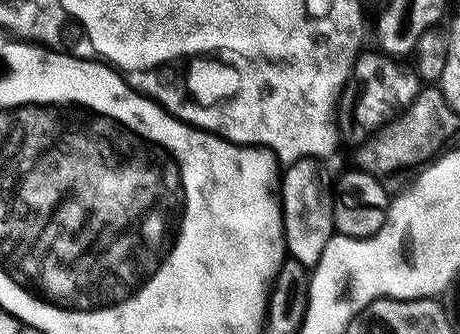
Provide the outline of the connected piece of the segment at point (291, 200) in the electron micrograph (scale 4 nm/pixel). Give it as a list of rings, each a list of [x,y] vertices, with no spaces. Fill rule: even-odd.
[[[315,159],[296,160],[283,169],[280,177],[280,209],[284,215],[284,247],[287,255],[297,260],[305,270],[320,263],[326,242],[334,235],[332,205],[334,192],[328,189],[320,177],[320,168]]]

